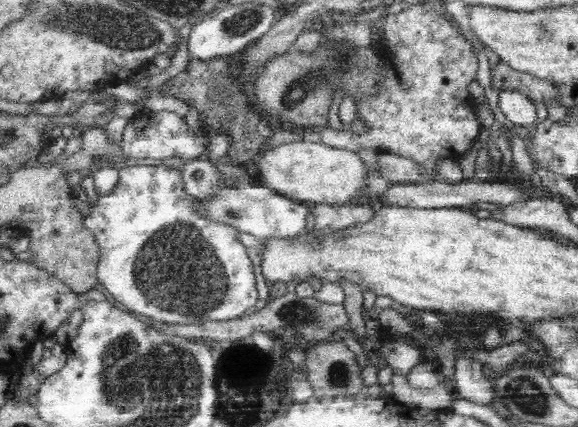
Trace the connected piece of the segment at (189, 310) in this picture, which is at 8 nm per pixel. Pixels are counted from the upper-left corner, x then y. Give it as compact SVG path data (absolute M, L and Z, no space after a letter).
M146 161L122 166L113 194L98 195L97 200L90 203L84 222L101 246L97 278L112 301L123 303L134 315L167 325L233 320L258 303L260 296L253 260L237 239L238 231L191 213L193 200L197 198L185 192L181 171Z

